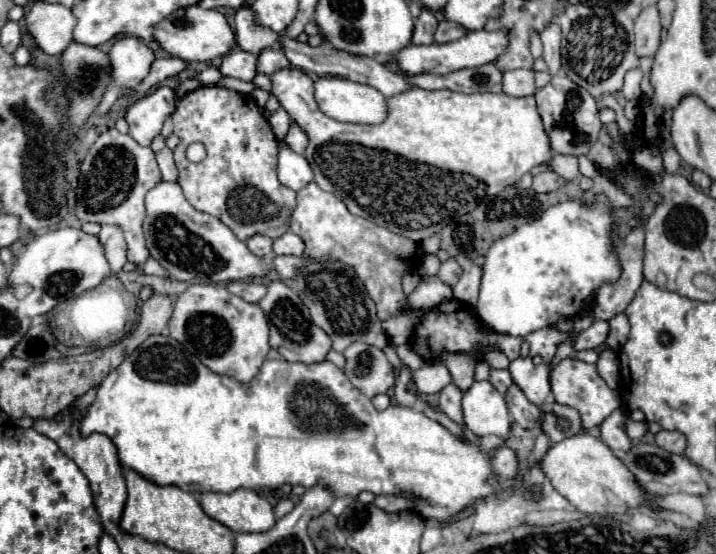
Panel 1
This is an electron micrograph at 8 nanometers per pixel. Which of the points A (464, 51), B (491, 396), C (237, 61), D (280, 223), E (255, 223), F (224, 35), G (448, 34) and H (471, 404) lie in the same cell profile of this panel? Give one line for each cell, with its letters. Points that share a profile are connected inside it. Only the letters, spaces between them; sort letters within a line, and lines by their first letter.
A
B H
C
D E
F
G

